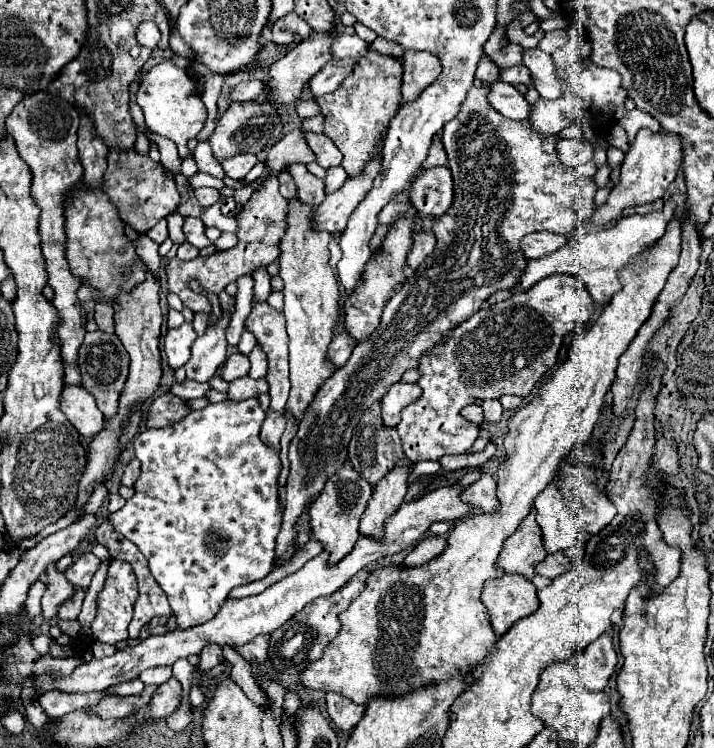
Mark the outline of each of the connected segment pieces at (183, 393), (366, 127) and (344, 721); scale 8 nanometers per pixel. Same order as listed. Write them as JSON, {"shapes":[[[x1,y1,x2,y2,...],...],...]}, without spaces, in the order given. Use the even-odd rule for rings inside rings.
{"shapes":[[[182,381,182,383,174,383,170,387,170,393,188,401,188,399,196,399,196,397,204,397,206,393,210,391,210,385,208,383,198,383,198,381]],[[368,51,366,59,360,59,354,67,354,71,340,83,342,87,338,87,338,91,330,93,330,95,324,95,322,99,316,99,320,109,322,109,322,115,326,117,324,121,324,133,334,141,334,145,342,151,344,159,342,159,342,167,344,171,348,173,348,179,350,177,356,177,356,175,362,175,366,163,374,157,374,151,376,147,382,143,382,139,386,137,386,131,388,131,388,125,392,121,392,117,396,115,398,107,400,107,400,101,402,101,402,93,400,93,400,87,402,87,402,63,398,59,392,59,392,57,386,57,386,55,380,55,376,51]],[[326,693,326,711,342,731,352,731,352,727,356,727,356,723,362,719,364,709,364,705,356,705,340,693]]]}

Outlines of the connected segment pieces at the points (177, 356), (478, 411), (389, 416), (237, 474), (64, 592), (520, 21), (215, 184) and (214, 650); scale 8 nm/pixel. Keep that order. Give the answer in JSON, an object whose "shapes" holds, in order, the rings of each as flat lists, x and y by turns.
{"shapes":[[[184,321,178,329,170,329,164,339,164,351,168,355,168,365,172,369,178,369,186,365,190,359,190,347,196,339,196,331,192,329,190,321]],[[466,405,460,415,462,415,464,419,468,419,468,421,476,421,476,423,482,423,482,421,484,421,482,407,480,407,480,405]],[[394,383,388,393,382,397,382,419,386,427,396,427,400,423,400,413,404,407,414,403,420,397,418,383]],[[258,399,242,403,222,401,206,405,200,411,190,411,182,421,164,429,144,429,134,439,136,459,140,459,140,477,134,483,134,495,126,505,110,513,114,531,130,539,146,557,152,577,168,595,168,603,176,615,178,627,194,627,212,619,230,589,248,585,266,577,272,571,276,557,276,535,282,523,278,503,278,451,260,439,264,411]],[[50,563,46,567,46,577,48,577,48,585,46,585,46,593,42,597,42,615,44,615,44,619,52,619,56,615,58,607,74,595,72,593,74,587,66,579,66,575,56,569,56,563]],[[534,13,518,15,518,19,514,19,514,23,511,23,508,26,509,41,519,44,524,48,535,48,538,45,540,38,530,38,529,36,524,35,524,28,527,25,530,25,530,23,534,23,534,21,536,21,536,15,534,15]],[[199,171,189,178,189,183,195,189,200,187,212,187,220,191,225,186,222,180,207,173,200,173]],[[216,643,206,645,206,647,200,651,198,657,200,657,200,671,202,671,202,673,206,673,208,669,212,669,212,667,216,667,218,663,224,661,224,657,222,657,222,647,216,645]]]}

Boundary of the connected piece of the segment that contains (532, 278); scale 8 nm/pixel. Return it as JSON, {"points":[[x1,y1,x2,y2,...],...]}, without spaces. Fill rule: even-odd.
{"points":[[668,199,664,209,658,213,652,211,648,215,630,215,630,217,618,219,612,227,606,227,602,231,570,235,566,241,566,247,560,247,558,251,544,255,540,259,526,259,524,273,518,281,518,285,512,287,512,293,528,291,538,281,542,281,544,277,550,277,554,273,566,273,566,275,574,275,582,281,582,285,586,287,586,291,590,293,594,303,602,303,602,305,608,303,610,295,614,295,620,287,618,277,616,277,618,269,622,269,626,263,630,263,630,259,634,255,638,255,638,251,646,251,646,247,650,243,656,243,664,235,664,229,668,225,668,221,672,219,674,211,676,211,676,203,672,199]]}

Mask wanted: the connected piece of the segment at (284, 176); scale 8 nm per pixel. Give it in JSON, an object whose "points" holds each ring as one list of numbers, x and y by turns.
{"points":[[282,171,278,181,280,181,280,193,282,193,282,195,284,195,288,201,298,197,298,191,296,191,296,183,294,183,294,179,292,179,292,175,290,175,290,173]]}

